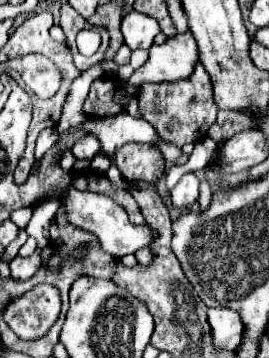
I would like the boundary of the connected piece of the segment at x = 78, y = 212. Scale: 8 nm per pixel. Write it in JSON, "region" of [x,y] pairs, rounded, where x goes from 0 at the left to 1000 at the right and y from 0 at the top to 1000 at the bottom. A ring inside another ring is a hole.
{"region":[[[257,522],[227,556],[227,578],[234,578],[234,595],[264,628],[346,651],[361,662],[368,684],[383,690],[383,701],[398,701],[428,723],[502,707],[509,696],[539,690],[539,684],[561,684],[554,640],[480,623],[465,578],[435,573],[405,545],[368,545],[346,534],[294,534],[279,522]]]}

